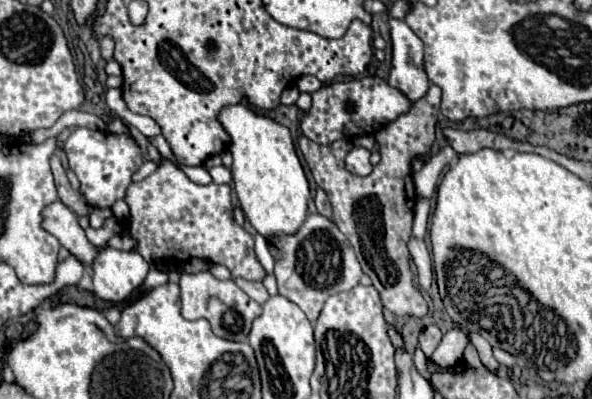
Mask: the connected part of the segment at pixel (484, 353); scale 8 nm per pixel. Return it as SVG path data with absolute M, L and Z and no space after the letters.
M471 334L471 344L477 348L477 352L479 352L479 358L481 358L483 366L487 366L491 372L495 372L499 364L497 364L497 360L493 358L493 352L491 352L489 342L487 342L487 340L483 340L483 336L479 336L479 334Z

